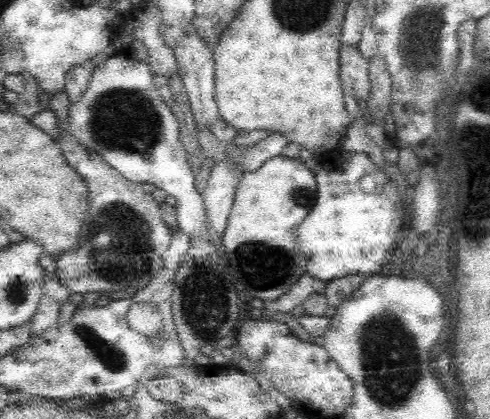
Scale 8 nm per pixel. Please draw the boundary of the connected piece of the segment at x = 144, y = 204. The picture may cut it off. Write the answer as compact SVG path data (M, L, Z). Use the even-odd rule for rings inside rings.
M60 132L58 141L69 166L85 180L89 207L85 213L77 248L63 253L58 258L55 274L71 294L85 295L85 293L124 290L135 293L143 290L163 268L164 253L169 248L172 237L171 228L163 222L160 203L155 201L151 194L146 193L141 184L127 181L121 172L117 172L103 159L103 156L89 152L71 135L71 132Z

